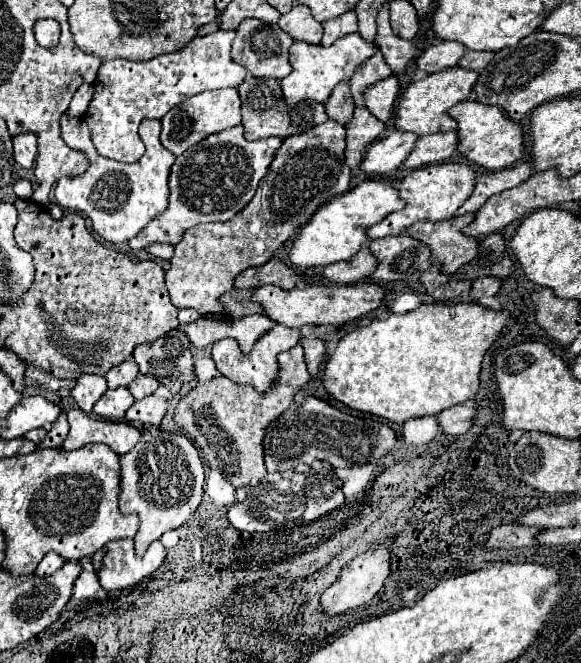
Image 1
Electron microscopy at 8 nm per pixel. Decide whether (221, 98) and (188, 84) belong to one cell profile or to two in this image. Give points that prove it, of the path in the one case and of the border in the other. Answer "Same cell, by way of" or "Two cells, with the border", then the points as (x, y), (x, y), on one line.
Two cells, with the border (160, 120), (176, 105), (180, 105), (180, 103), (187, 101), (190, 97), (199, 95), (204, 91), (237, 88)

